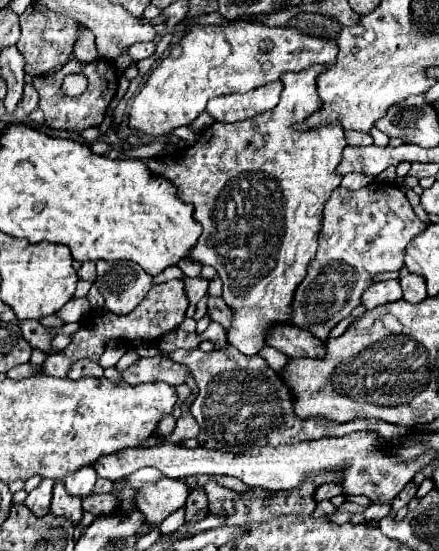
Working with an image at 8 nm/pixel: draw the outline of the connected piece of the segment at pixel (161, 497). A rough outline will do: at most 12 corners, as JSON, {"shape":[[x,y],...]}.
{"shape":[[176,479],[146,483],[134,507],[150,525],[160,525],[184,507],[186,485]]}

